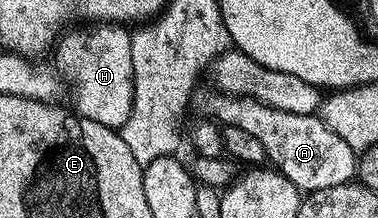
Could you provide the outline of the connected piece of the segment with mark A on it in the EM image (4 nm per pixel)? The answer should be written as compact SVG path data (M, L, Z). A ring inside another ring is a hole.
M217 97L210 103L213 118L219 124L248 129L260 145L264 145L267 160L282 172L288 181L298 186L299 192L309 193L322 189L332 189L336 185L351 182L356 175L356 153L317 114L297 115L287 111L273 111L265 103L253 101L231 101Z

